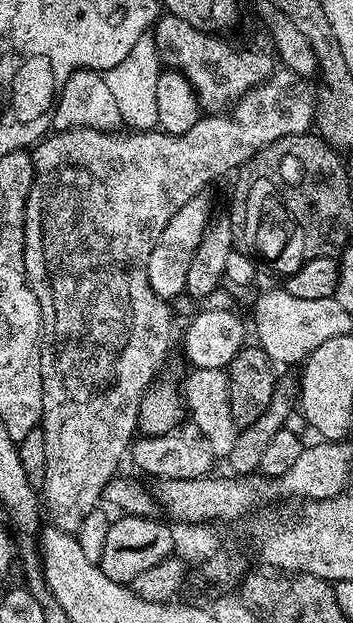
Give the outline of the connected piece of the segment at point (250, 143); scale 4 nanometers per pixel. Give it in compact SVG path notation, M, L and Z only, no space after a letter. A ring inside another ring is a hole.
M284 70L274 71L268 80L250 88L247 95L241 97L233 105L228 114L205 114L195 122L195 126L186 133L170 136L162 130L129 130L126 136L120 131L100 132L90 128L69 128L65 132L54 131L46 135L32 149L33 185L29 191L25 207L25 278L29 289L35 294L41 311L41 381L43 382L43 410L39 425L43 433L43 442L47 442L47 478L39 489L43 497L43 508L47 520L52 527L76 534L79 526L83 526L83 518L91 514L102 503L105 488L118 475L123 457L130 451L135 437L138 435L137 419L139 406L145 397L145 391L153 387L158 379L157 371L161 363L169 356L169 339L173 336L173 316L169 313L170 305L151 290L147 262L151 258L151 250L155 250L155 242L159 242L159 234L167 227L167 222L187 206L196 196L202 195L212 180L220 176L236 173L253 155L275 142L288 136L304 136L315 124L315 92L310 81L304 80L299 74Z

